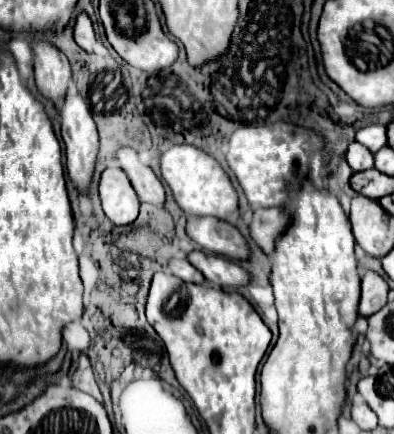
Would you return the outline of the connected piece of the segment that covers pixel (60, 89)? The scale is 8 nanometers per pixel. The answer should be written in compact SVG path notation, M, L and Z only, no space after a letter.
M33 44L35 54L35 84L39 94L53 104L59 104L65 98L71 82L71 66L63 52L51 44Z

